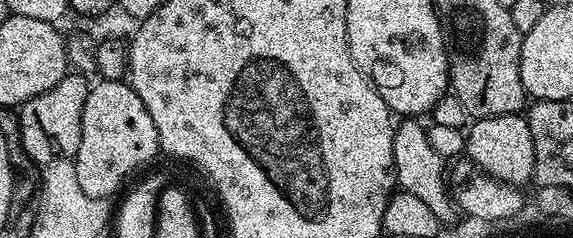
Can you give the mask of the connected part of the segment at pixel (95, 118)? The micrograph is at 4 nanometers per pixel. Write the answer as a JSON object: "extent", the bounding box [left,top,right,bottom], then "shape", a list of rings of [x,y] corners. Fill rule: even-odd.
{"extent":[73,81,160,199],"shape":[[[130,81],[96,83],[88,89],[85,112],[81,112],[81,148],[77,148],[73,163],[85,195],[110,199],[134,170],[141,169],[160,153],[159,137],[153,116],[141,104],[141,96],[137,96]]]}

